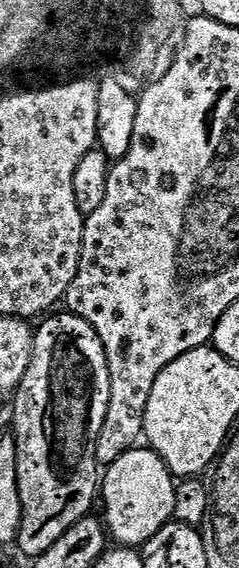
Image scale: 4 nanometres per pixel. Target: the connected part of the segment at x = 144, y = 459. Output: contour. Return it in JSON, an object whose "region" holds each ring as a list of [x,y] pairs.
{"region":[[[134,447],[115,459],[104,470],[99,497],[105,500],[103,520],[107,533],[121,547],[144,547],[148,541],[173,520],[175,511],[175,478],[154,449]]]}

